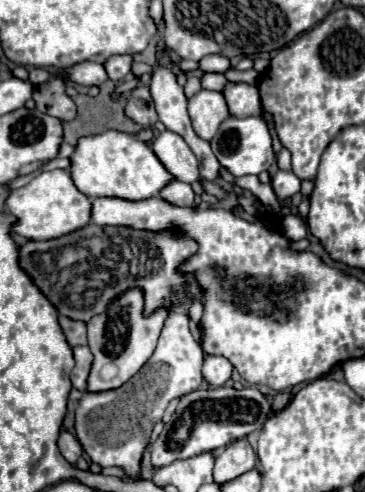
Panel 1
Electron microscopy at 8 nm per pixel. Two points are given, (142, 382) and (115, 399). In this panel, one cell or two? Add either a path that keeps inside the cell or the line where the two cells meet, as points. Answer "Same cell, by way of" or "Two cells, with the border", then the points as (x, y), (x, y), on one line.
Same cell, by way of (131, 395)

